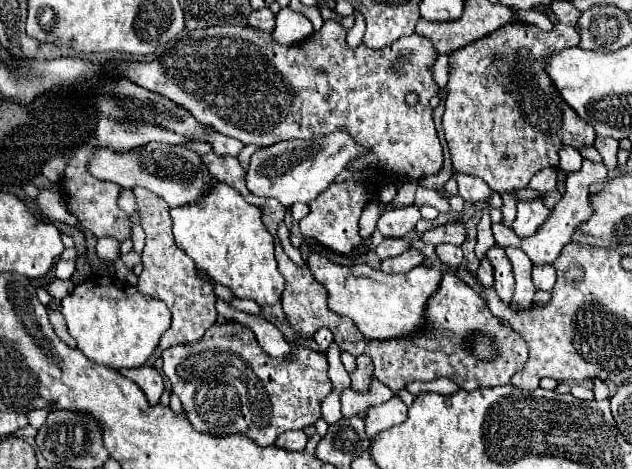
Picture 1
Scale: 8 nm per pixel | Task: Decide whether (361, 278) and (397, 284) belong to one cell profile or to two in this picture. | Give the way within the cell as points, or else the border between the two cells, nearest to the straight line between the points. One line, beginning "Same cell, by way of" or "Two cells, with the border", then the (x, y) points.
Same cell, by way of (391, 283)

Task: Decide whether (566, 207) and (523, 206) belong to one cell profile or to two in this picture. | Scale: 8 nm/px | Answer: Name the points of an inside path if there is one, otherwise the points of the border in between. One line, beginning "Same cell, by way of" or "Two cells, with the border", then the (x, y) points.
Two cells, with the border (511, 226), (512, 231), (520, 239), (531, 237), (536, 233), (538, 227), (541, 227), (542, 223), (550, 216), (551, 211)

